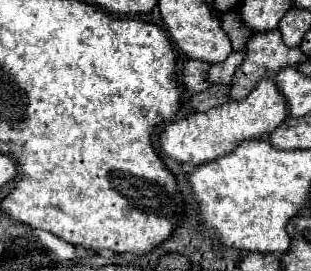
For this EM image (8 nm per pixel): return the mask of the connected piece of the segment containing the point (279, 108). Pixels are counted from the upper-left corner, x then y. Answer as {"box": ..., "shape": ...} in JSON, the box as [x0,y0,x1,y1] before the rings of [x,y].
{"box":[157,79,289,165],"shape":[[[263,79],[261,83],[255,85],[255,91],[251,91],[251,95],[247,95],[247,99],[229,101],[229,103],[223,103],[217,107],[211,107],[209,111],[189,113],[183,119],[165,123],[165,127],[157,135],[157,141],[159,141],[161,151],[167,157],[177,159],[181,163],[201,165],[205,161],[213,161],[213,159],[225,155],[227,151],[235,149],[245,139],[263,137],[265,133],[269,135],[287,117],[289,115],[287,115],[285,99],[279,97],[279,91],[275,89],[273,79],[267,79],[267,81]]]}

